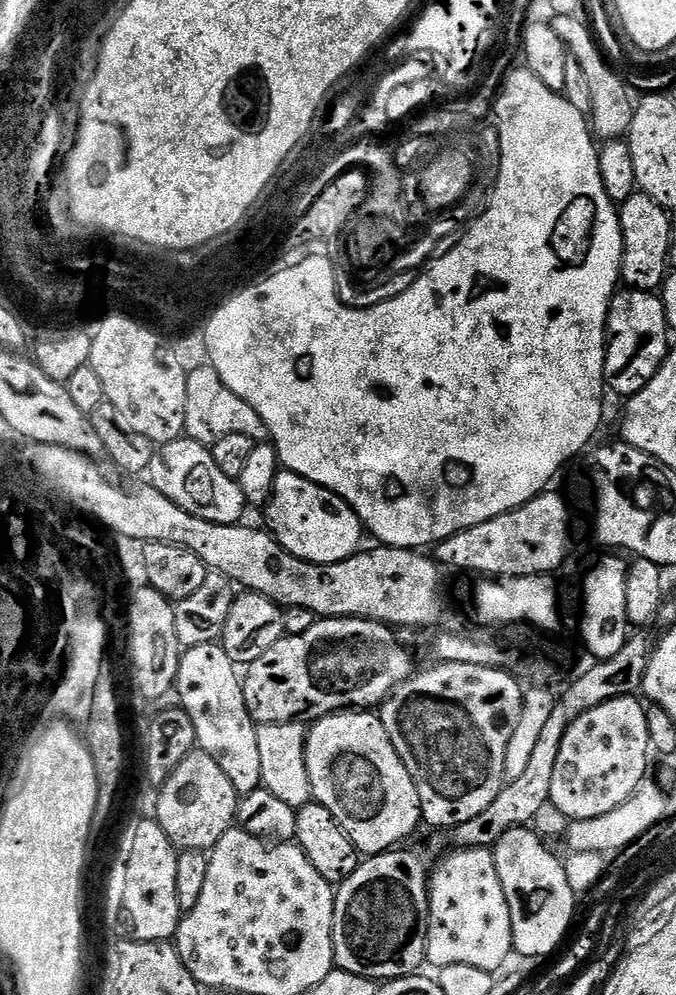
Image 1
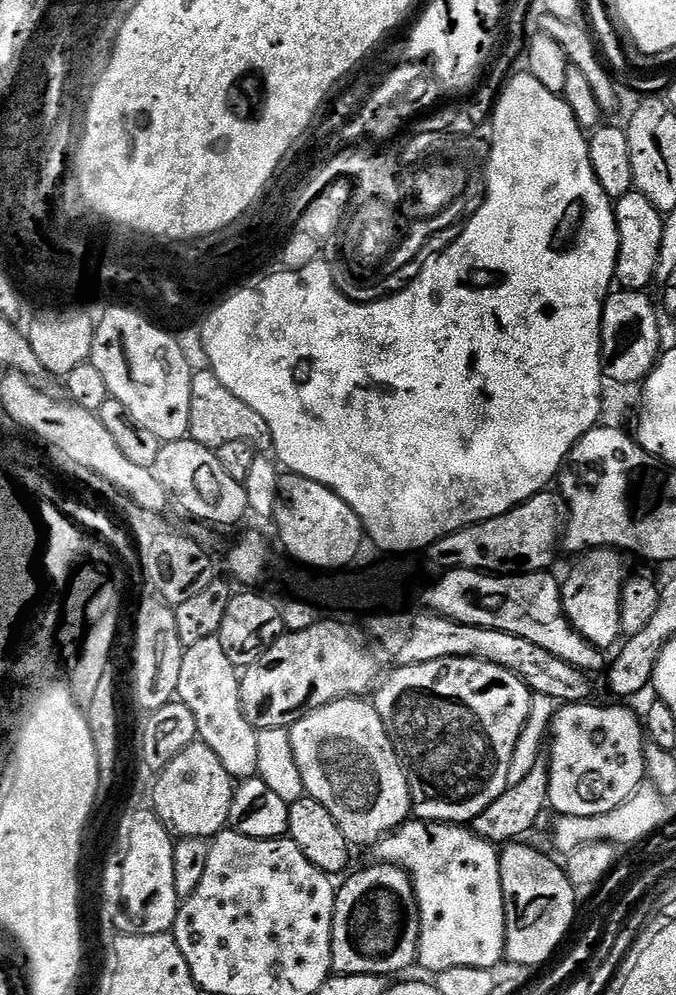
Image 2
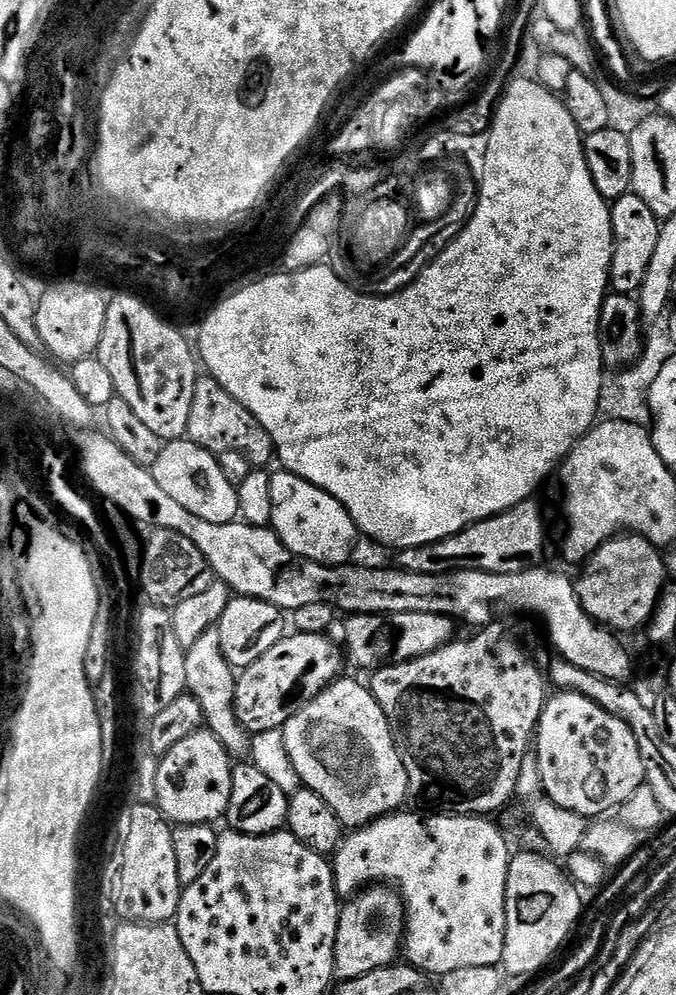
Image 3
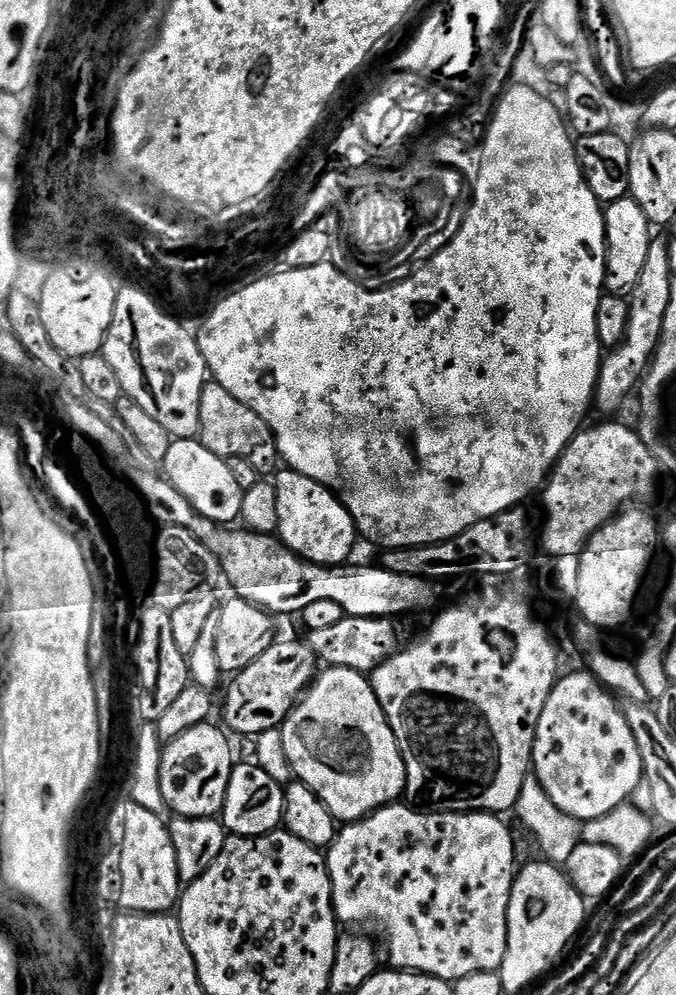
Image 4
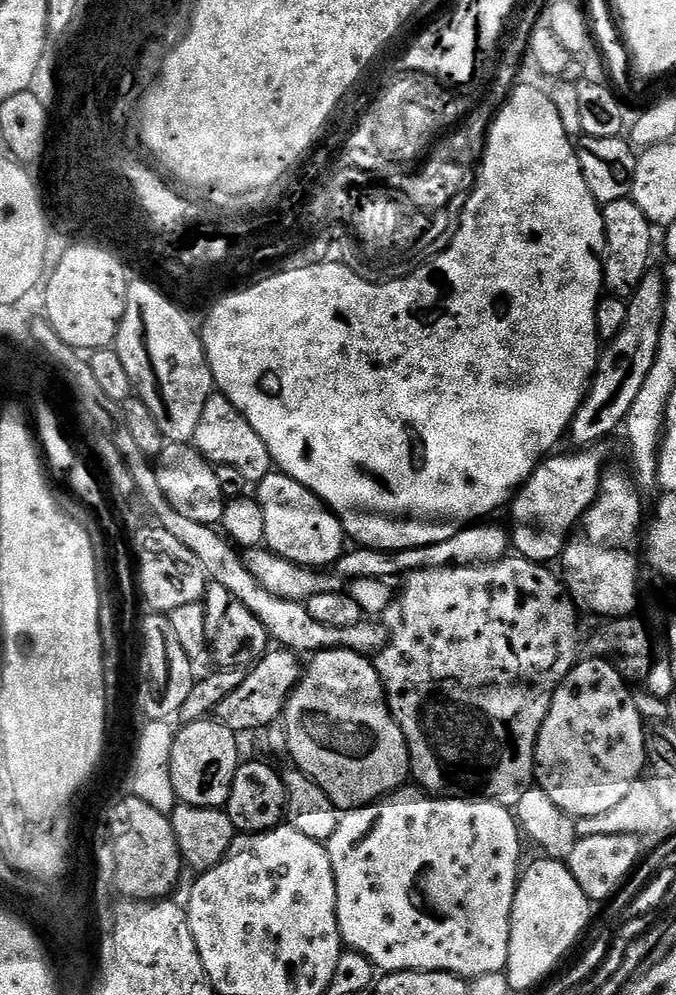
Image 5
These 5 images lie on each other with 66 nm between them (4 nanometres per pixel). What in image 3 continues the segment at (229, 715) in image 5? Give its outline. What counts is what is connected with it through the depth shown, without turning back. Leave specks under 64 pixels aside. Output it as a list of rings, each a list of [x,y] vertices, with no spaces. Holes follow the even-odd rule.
[[[296,632],[295,634],[285,635],[284,639],[278,641],[272,649],[267,650],[257,661],[253,662],[248,668],[243,669],[236,678],[236,713],[238,714],[238,722],[250,734],[268,731],[278,731],[283,729],[286,722],[290,722],[290,718],[294,718],[294,714],[298,714],[298,710],[302,710],[314,698],[318,698],[320,694],[325,692],[335,680],[341,679],[340,672],[346,668],[346,657],[342,651],[341,645],[337,641],[329,638],[327,635],[318,632]]]

